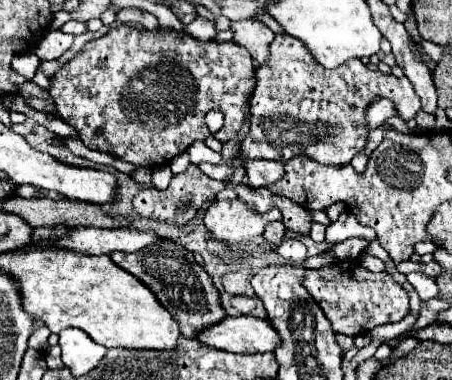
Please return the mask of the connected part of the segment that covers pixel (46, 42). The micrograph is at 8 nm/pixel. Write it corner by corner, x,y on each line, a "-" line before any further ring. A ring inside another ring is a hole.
51,29
37,45
35,45
35,55
41,61
49,61
49,59
57,59
61,57
71,45
73,45
74,35
67,35
59,29

